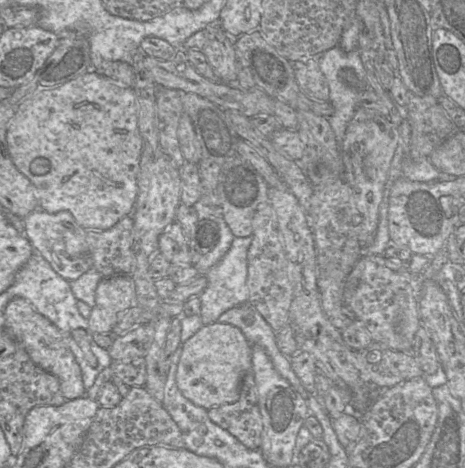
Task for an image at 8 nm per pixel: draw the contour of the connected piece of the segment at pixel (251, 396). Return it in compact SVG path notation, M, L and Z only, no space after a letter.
M252 370L242 379L238 401L207 411L212 422L227 430L247 448L261 450L263 423Z

